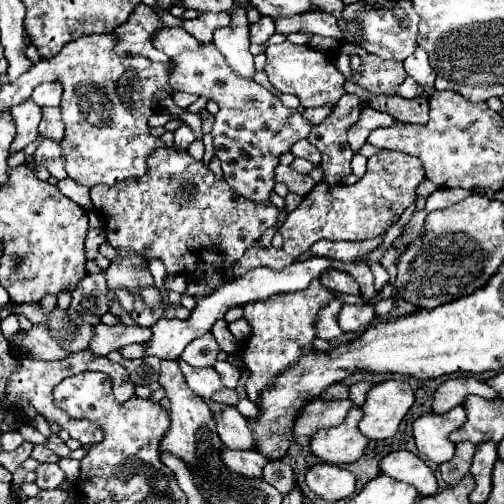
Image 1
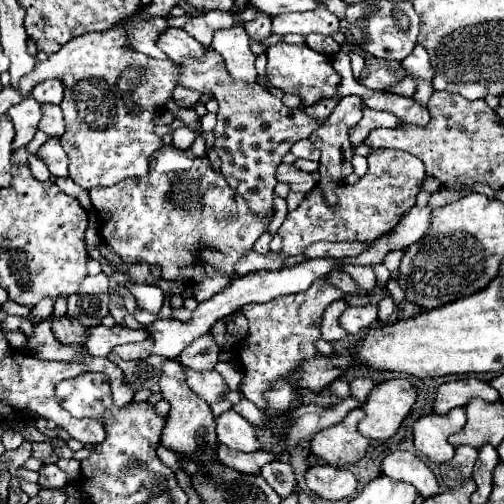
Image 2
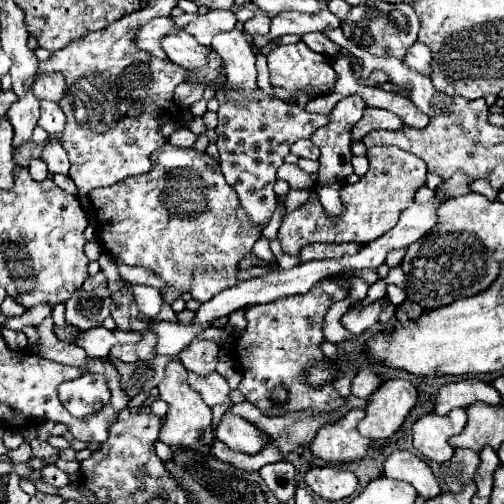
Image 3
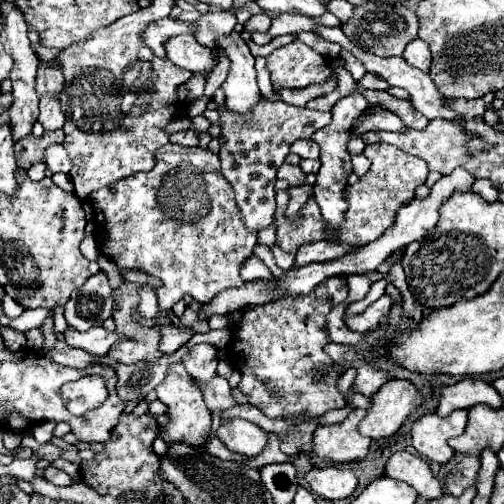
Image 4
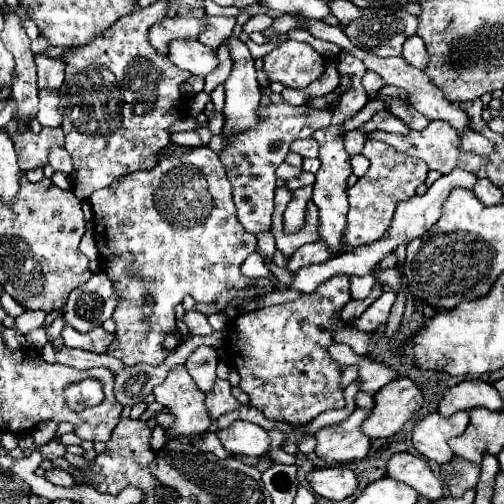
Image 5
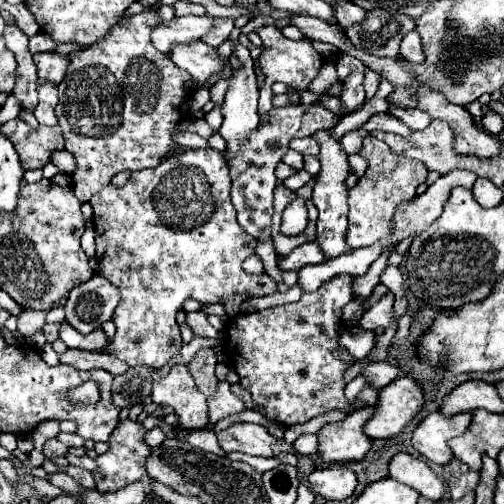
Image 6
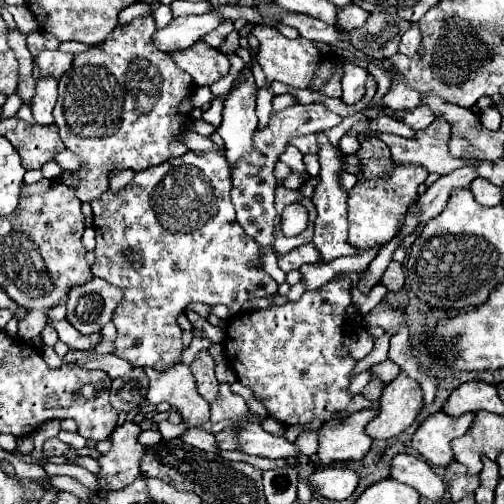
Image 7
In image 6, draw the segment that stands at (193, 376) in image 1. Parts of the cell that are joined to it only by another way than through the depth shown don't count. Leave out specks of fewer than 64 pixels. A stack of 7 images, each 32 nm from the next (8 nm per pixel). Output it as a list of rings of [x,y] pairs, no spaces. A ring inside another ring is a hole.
[[[220,382],[216,396],[212,400],[208,400],[208,408],[210,408],[210,422],[216,424],[218,420],[232,416],[232,414],[240,414],[242,410],[246,410],[244,402],[234,396],[230,392],[230,384],[228,382]]]

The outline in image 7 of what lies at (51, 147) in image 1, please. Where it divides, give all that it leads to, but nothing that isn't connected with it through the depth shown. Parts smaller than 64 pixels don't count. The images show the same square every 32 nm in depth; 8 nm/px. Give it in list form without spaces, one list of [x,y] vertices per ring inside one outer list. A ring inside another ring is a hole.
[[[64,150],[60,156],[56,156],[56,162],[58,162],[64,170],[68,170],[68,172],[76,172],[76,170],[82,166],[80,156],[76,156],[76,154],[70,152],[70,150]]]

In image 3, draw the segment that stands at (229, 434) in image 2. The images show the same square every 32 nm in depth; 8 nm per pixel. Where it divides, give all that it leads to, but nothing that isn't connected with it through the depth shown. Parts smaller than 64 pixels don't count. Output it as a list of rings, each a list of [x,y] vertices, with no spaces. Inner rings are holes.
[[[234,414],[222,416],[222,422],[218,424],[218,440],[230,450],[244,454],[258,454],[264,448],[264,432]]]

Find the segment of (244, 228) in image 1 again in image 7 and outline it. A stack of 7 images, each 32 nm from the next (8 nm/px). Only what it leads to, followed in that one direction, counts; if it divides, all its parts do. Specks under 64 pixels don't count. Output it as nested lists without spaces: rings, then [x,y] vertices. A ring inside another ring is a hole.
[[[186,152],[174,160],[152,166],[144,172],[136,172],[134,180],[118,194],[106,192],[100,200],[92,202],[94,230],[96,230],[96,260],[92,274],[124,290],[124,300],[114,312],[114,326],[118,330],[116,354],[136,366],[150,366],[154,370],[166,370],[180,362],[182,356],[182,330],[176,318],[192,304],[226,304],[236,314],[242,304],[252,298],[264,298],[276,294],[278,284],[264,270],[260,246],[244,236],[240,224],[236,224],[236,212],[230,202],[230,168],[220,152],[194,154]],[[124,250],[136,250],[142,258],[142,270],[132,270],[130,262],[122,258]]]

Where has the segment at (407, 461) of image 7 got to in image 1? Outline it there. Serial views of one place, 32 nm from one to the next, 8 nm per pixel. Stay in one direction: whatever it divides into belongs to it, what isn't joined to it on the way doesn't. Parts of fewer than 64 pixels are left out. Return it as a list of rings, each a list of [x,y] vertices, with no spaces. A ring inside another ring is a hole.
[[[406,450],[390,452],[380,462],[380,468],[382,468],[382,474],[386,474],[394,480],[402,480],[402,482],[412,484],[420,492],[420,496],[432,496],[438,492],[436,476],[426,466],[426,462],[420,460],[412,452],[406,452]]]

